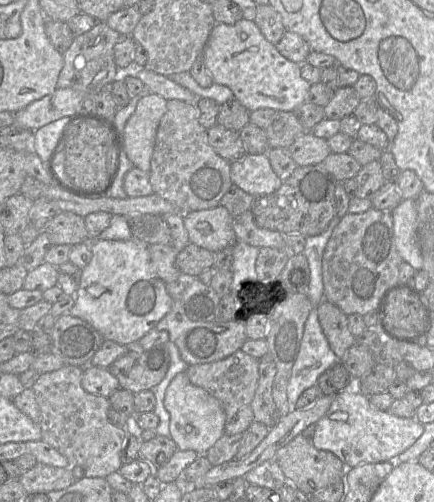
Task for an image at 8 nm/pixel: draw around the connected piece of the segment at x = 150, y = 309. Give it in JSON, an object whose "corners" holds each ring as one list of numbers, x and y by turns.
{"corners":[[101,238,90,239,92,258,89,264,81,269,81,277,78,289,74,296,75,303,67,315,83,319,84,321,89,323,95,330,97,330,105,340,117,342,118,344,125,347,132,347,137,345,138,341,148,332,150,332,155,327,155,325,168,314,173,302,173,298,166,291,166,283,164,283,157,276,152,267,148,246,149,245,133,238,129,240,109,240]]}

